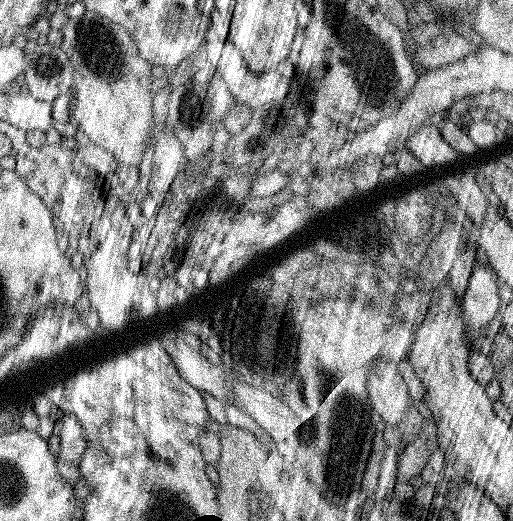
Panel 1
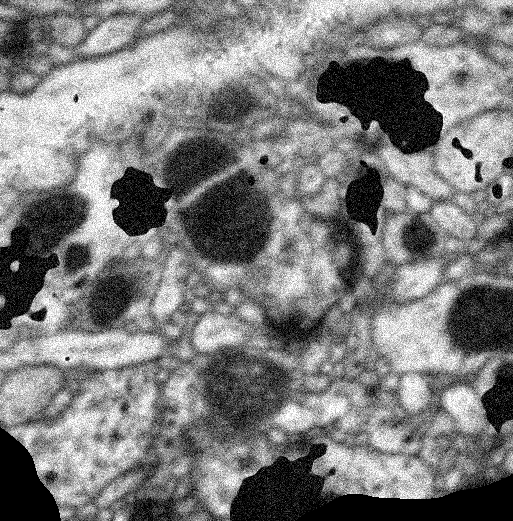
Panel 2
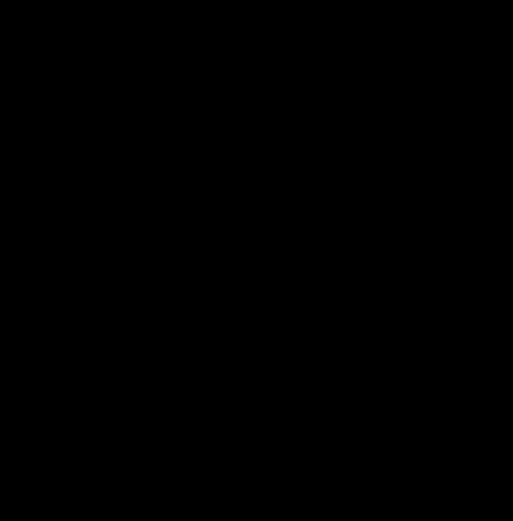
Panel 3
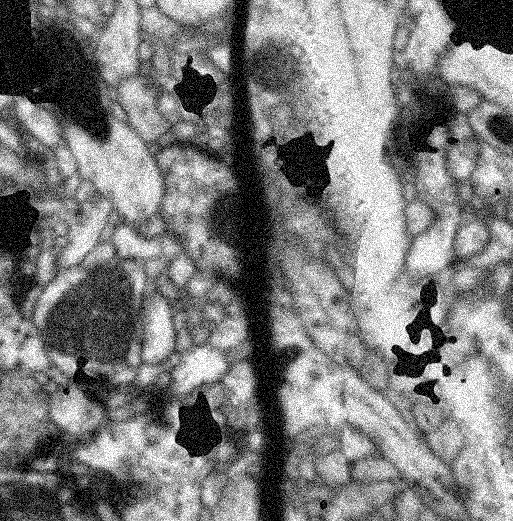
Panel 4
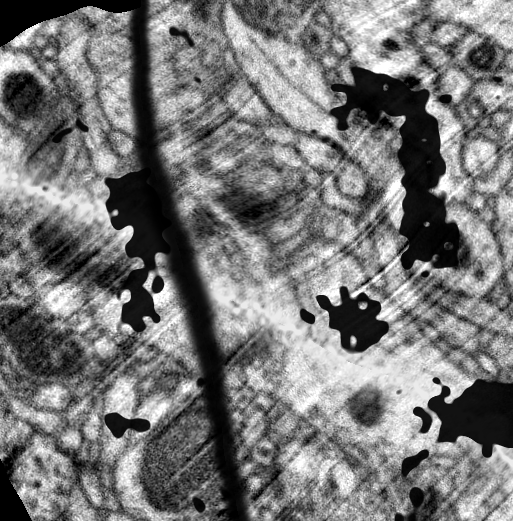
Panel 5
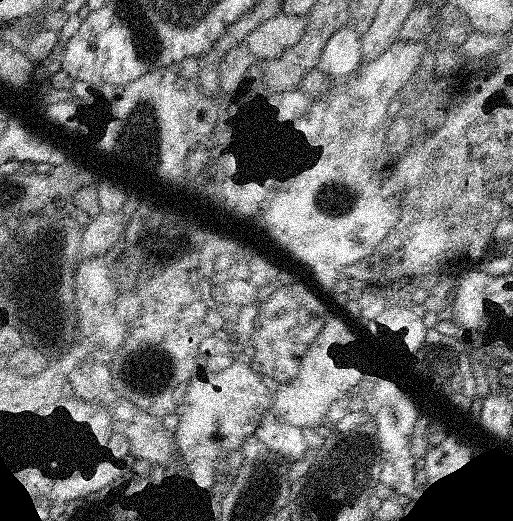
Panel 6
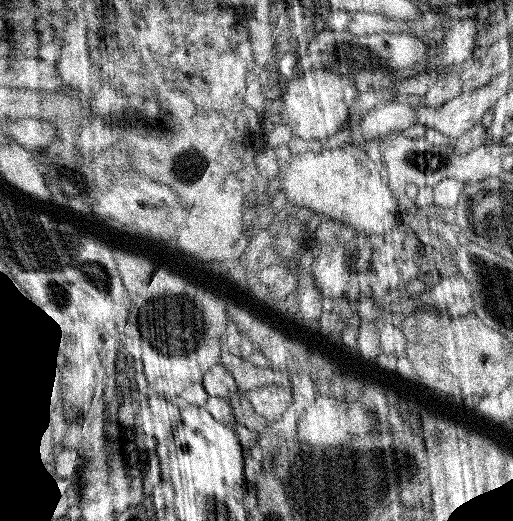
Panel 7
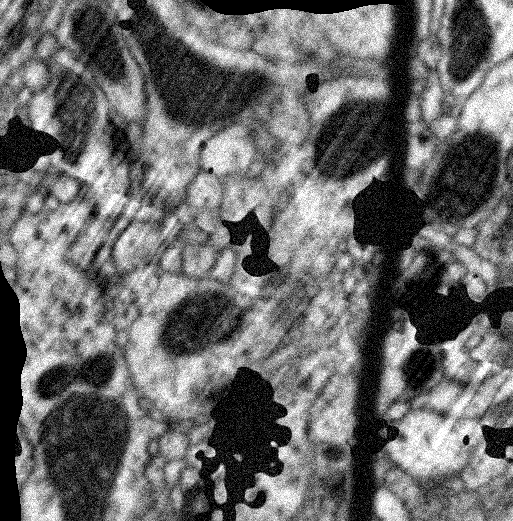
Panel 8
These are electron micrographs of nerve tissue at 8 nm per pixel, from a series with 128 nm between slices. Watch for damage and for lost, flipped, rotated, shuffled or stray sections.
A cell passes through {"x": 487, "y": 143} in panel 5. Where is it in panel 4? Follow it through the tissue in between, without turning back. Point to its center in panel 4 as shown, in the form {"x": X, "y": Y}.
{"x": 472, "y": 240}

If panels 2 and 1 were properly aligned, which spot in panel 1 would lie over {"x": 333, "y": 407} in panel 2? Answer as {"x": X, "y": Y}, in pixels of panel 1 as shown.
{"x": 96, "y": 255}

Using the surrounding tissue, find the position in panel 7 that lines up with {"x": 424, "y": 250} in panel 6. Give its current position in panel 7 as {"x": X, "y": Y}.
{"x": 241, "y": 70}

